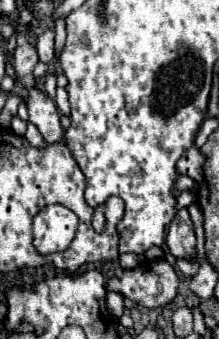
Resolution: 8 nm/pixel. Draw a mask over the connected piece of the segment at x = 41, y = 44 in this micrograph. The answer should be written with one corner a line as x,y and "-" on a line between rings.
47,29
39,35
37,39
37,53
39,53
39,61
43,63
49,63
53,57
55,57
55,51
53,51
53,39
55,39
55,31
53,29

